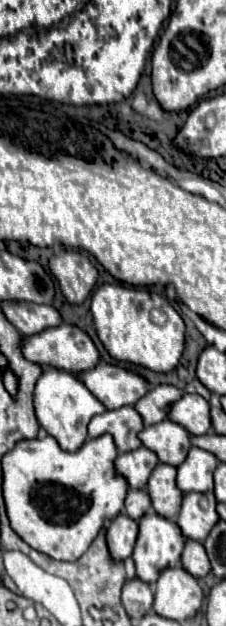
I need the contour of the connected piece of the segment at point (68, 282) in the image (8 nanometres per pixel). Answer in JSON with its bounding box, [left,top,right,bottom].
[48,249,98,305]

